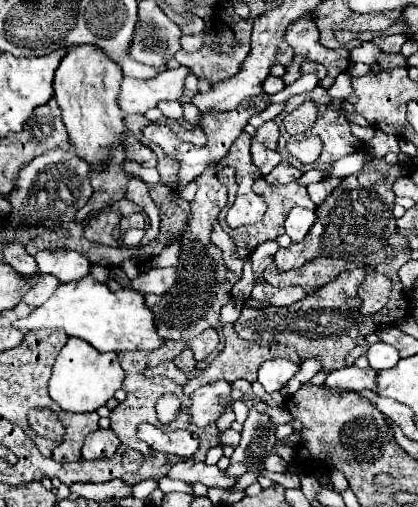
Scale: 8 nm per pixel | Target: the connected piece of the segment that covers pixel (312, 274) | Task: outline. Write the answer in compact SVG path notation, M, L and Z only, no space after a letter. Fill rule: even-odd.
M320 256L313 262L307 262L305 266L297 268L297 270L289 270L289 272L281 272L271 264L263 272L263 278L269 280L269 284L273 284L277 288L301 286L307 292L311 292L311 290L317 290L317 288L325 286L327 282L335 280L343 270L364 266L361 263L347 262L347 260L339 260L339 258Z

